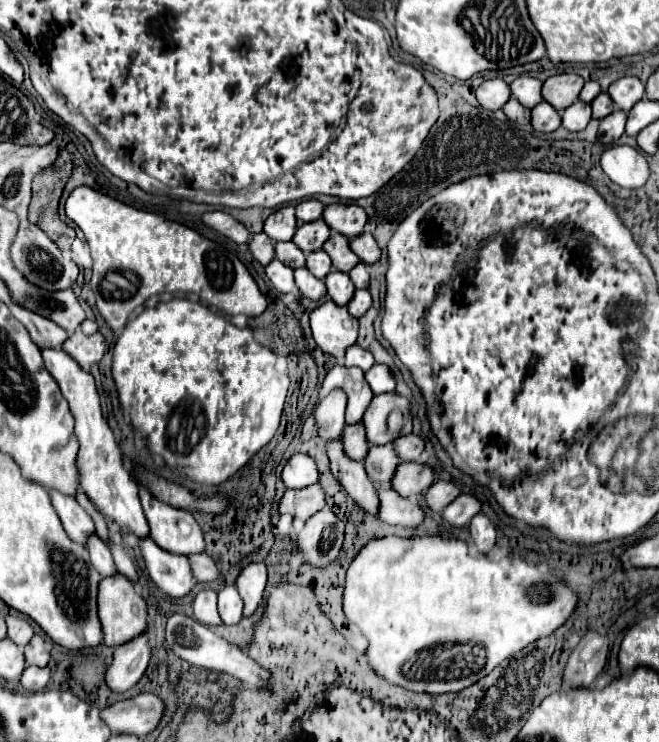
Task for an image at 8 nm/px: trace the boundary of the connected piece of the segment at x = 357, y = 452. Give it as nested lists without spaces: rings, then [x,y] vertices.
[[[355,423],[355,425],[349,425],[345,429],[343,447],[347,449],[349,457],[355,457],[355,461],[363,461],[367,457],[369,443],[365,437],[365,425],[363,423]]]

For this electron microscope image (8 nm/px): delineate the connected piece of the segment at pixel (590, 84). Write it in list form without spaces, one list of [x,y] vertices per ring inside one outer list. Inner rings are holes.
[[[587,81],[585,83],[585,87],[581,89],[581,95],[579,95],[579,99],[581,101],[587,101],[587,103],[591,103],[597,95],[601,93],[601,87],[599,87],[599,83],[597,81]]]

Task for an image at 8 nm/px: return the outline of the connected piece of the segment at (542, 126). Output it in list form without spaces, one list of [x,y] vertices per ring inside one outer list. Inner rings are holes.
[[[541,101],[539,105],[535,105],[531,109],[531,125],[535,127],[535,131],[543,131],[543,133],[551,133],[561,125],[561,113],[553,107],[547,105],[547,101]]]

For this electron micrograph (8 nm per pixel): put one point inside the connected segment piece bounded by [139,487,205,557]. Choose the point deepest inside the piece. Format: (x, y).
(174, 530)

